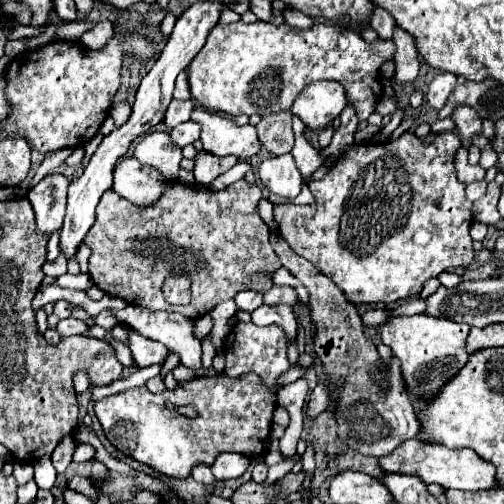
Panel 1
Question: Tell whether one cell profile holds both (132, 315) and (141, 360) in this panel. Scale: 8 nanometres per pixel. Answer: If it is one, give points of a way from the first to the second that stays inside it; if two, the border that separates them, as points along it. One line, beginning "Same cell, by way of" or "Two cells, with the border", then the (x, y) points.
Two cells, with the border (124, 326), (128, 325), (150, 340), (161, 342), (161, 345), (164, 345), (169, 351)

